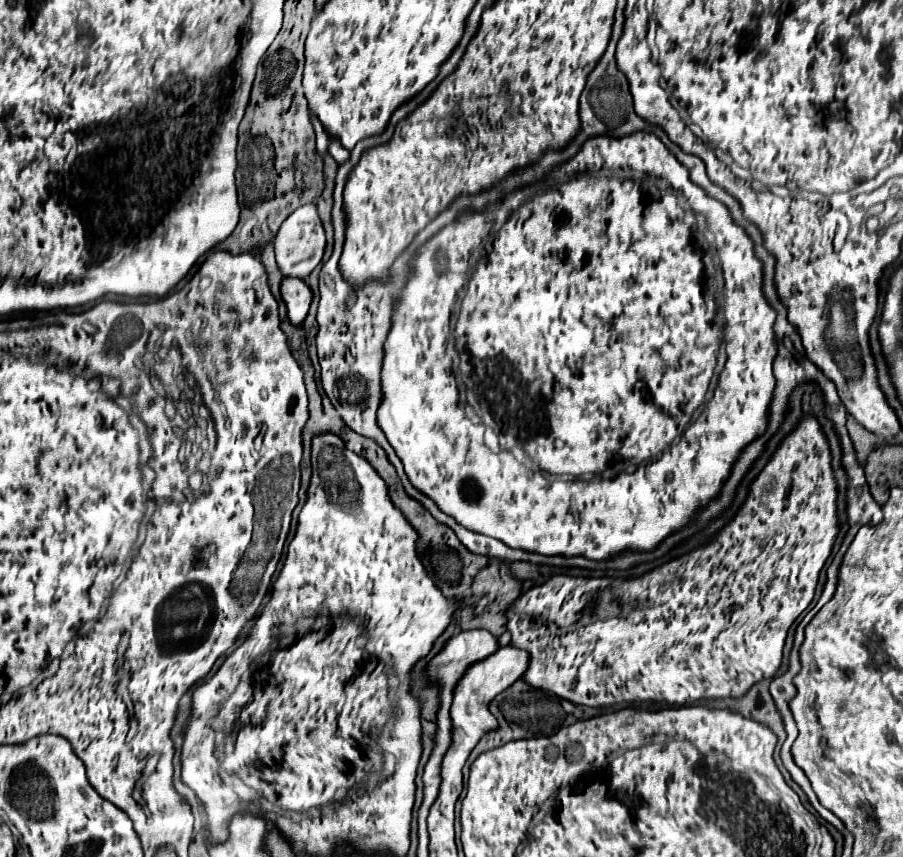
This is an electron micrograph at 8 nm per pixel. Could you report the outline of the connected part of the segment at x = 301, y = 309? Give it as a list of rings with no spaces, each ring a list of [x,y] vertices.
[[[285,278],[281,282],[281,296],[287,304],[291,324],[301,326],[311,306],[311,288],[299,278]]]

